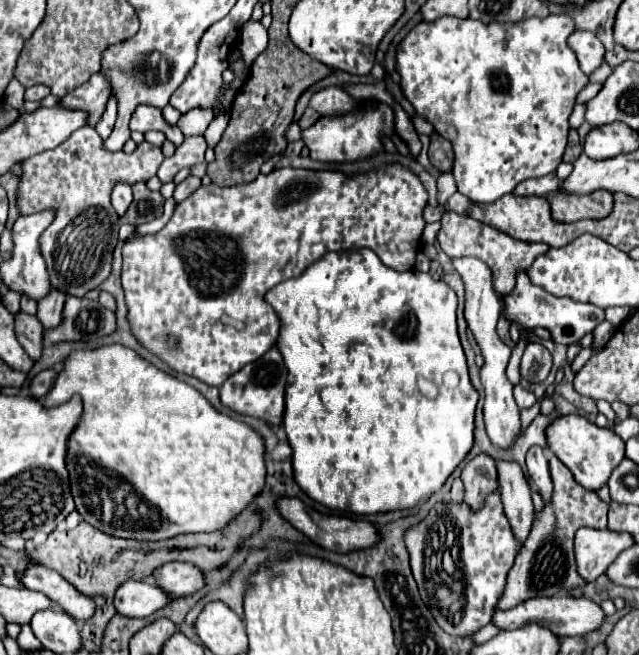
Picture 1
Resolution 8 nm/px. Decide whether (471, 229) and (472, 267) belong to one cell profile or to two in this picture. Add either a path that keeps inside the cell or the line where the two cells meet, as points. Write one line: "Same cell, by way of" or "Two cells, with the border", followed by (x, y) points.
Two cells, with the border (452, 259), (473, 257), (485, 262), (493, 272), (493, 284), (499, 294)

